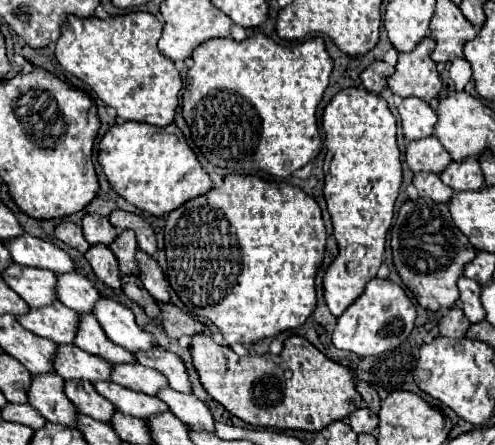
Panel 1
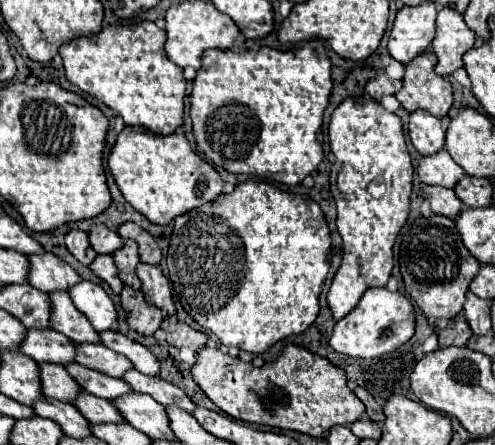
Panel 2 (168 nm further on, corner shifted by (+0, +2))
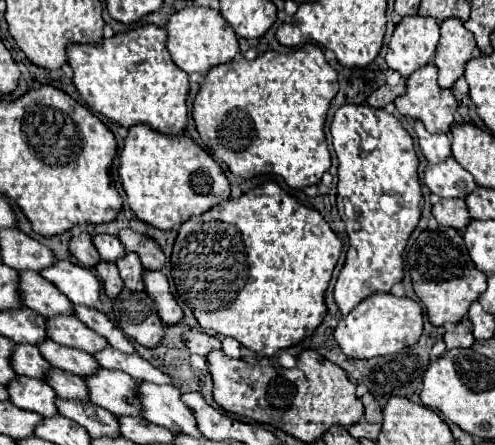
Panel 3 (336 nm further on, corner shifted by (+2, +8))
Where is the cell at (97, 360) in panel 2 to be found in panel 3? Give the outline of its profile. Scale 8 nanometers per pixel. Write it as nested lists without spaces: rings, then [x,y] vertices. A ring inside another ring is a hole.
[[[75,316],[49,318],[49,338],[61,346],[77,348],[87,354],[107,348],[107,342],[103,340],[103,336],[85,328],[85,324],[81,324]]]

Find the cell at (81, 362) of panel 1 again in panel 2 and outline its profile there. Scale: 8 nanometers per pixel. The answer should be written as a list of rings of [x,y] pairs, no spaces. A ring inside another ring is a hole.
[[[53,328],[47,330],[27,330],[27,336],[19,344],[19,350],[33,358],[35,362],[55,362],[69,364],[75,356],[75,344],[63,338]]]

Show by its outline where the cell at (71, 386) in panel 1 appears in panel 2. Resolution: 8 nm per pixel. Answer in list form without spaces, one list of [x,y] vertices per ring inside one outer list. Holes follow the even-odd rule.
[[[41,362],[39,372],[41,372],[41,390],[43,390],[43,396],[47,398],[73,402],[81,392],[79,384],[67,374],[63,366]]]

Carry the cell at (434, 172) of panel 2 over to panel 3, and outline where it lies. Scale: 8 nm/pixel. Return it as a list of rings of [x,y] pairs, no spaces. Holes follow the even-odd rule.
[[[455,158],[427,166],[423,180],[427,188],[441,198],[465,198],[477,186],[473,176],[461,168]]]

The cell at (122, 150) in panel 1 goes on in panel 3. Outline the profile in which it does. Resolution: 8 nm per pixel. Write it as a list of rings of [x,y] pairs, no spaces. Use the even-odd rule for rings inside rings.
[[[145,124],[129,128],[119,156],[119,178],[137,218],[161,230],[173,230],[189,216],[229,198],[229,182],[221,166],[201,146],[185,134],[167,136]]]

